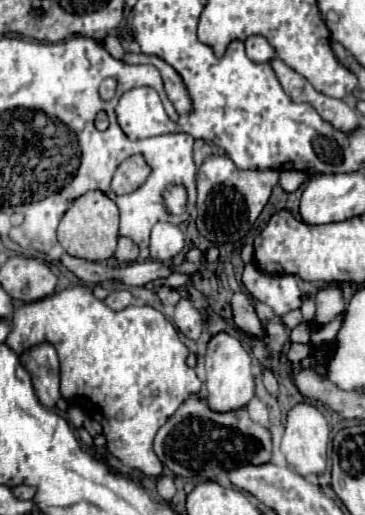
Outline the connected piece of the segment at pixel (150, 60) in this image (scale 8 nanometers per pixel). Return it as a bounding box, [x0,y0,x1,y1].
[123,52,193,116]

